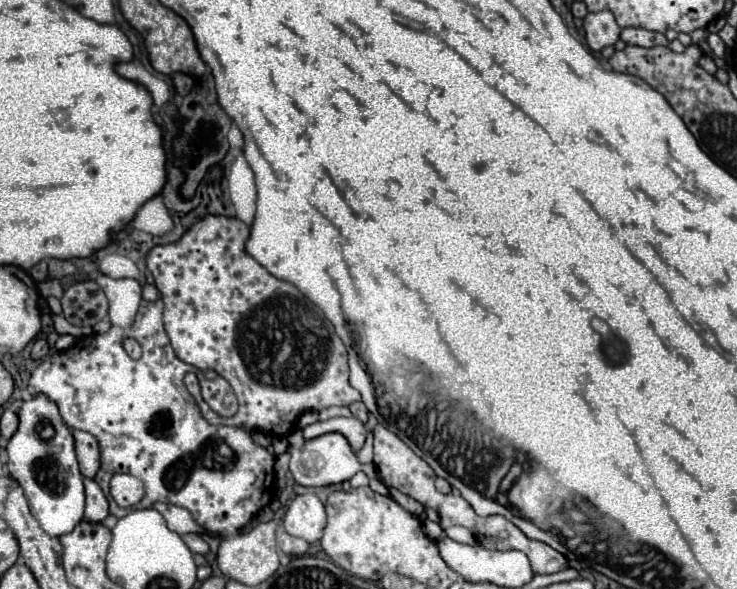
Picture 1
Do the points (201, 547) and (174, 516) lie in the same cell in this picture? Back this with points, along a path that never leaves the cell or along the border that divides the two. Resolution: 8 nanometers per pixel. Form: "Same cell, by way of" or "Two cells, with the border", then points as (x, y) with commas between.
Two cells, with the border (182, 536), (187, 535), (188, 533), (197, 533), (198, 535), (206, 537)

